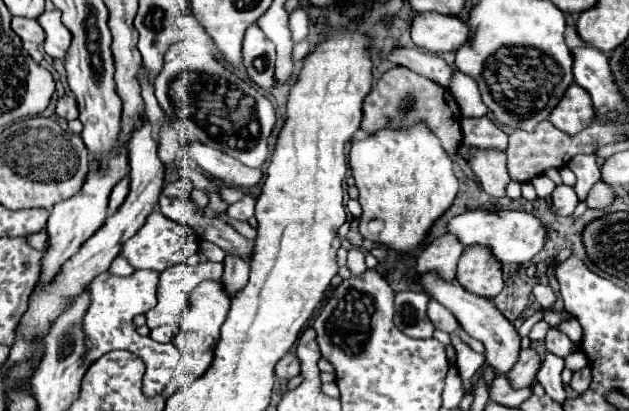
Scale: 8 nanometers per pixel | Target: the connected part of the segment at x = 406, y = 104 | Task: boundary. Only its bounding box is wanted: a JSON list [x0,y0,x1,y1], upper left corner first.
[361,66,461,156]

